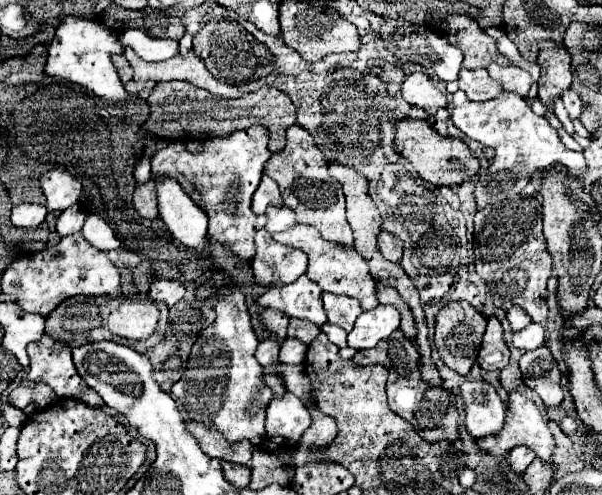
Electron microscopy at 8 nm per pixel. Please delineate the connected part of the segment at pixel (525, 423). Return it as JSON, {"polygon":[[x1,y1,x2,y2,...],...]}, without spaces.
{"polygon":[[512,393,508,401,508,417,504,429,498,435,478,439,480,449,490,451,492,455,504,455,516,445,526,445,536,451,544,461,550,461,552,453,552,433,544,423,538,407,532,399]]}

